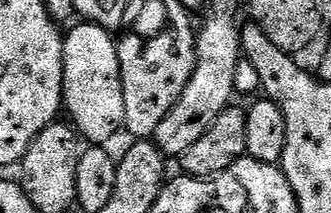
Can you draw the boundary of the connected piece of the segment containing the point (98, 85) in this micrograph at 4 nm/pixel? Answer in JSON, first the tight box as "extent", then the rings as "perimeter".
{"extent":[62,22,124,146],"perimeter":[[[78,22],[71,32],[65,33],[62,45],[64,46],[64,78],[62,79],[62,99],[65,115],[70,115],[77,135],[83,141],[98,146],[113,134],[124,121],[124,86],[120,74],[120,58],[118,46],[111,29],[101,28],[93,22]]]}

